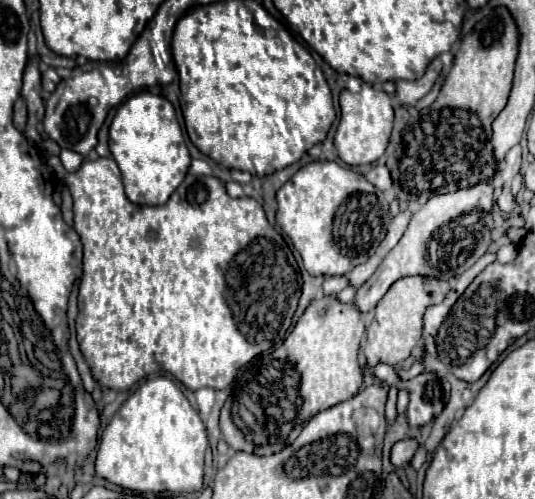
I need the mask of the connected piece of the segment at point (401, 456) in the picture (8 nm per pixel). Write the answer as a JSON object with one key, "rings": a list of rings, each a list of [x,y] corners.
{"rings":[[[415,439],[397,441],[397,443],[393,445],[393,449],[391,449],[391,463],[393,463],[396,468],[405,469],[405,467],[411,463],[417,447],[419,447],[419,445],[417,445]]]}

